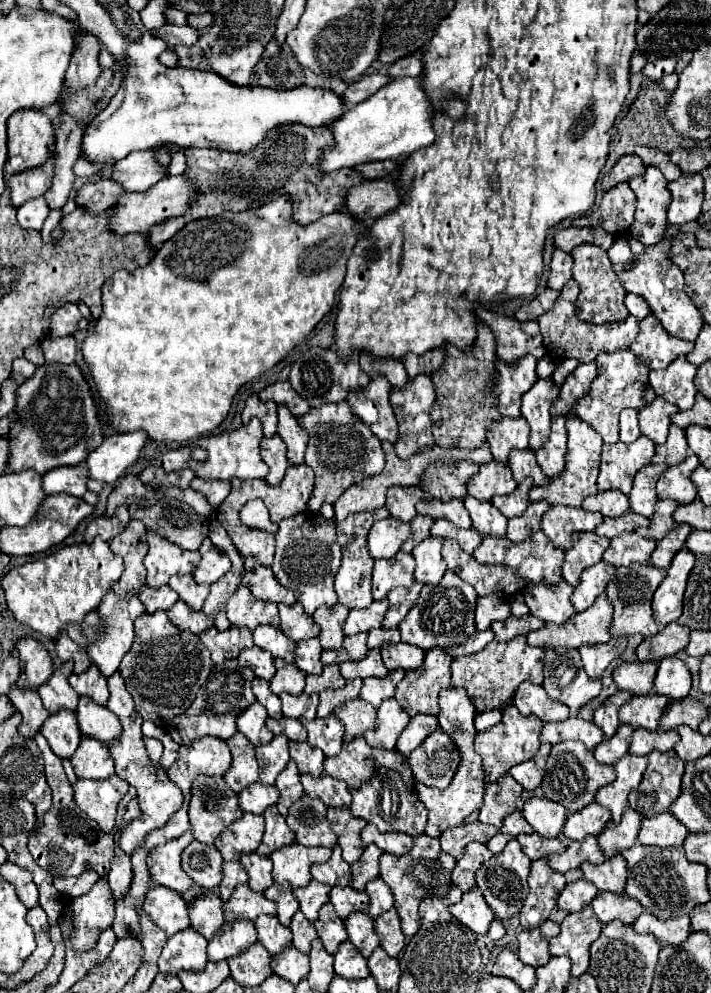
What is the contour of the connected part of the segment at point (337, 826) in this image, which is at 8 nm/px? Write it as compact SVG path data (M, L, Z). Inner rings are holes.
M328 808L328 822L338 836L338 846L342 848L342 858L352 864L362 856L364 844L360 832L366 826L362 818L350 814L348 808Z

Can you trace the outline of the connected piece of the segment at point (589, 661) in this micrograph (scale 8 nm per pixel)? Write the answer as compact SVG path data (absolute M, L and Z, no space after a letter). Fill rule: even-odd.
M610 638L606 644L594 644L594 646L580 646L580 656L584 662L584 670L590 678L600 678L602 672L608 668L608 664L618 658L626 648L626 638Z

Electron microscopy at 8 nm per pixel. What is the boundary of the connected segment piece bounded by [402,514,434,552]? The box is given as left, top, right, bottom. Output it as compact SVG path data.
M416 514L416 518L410 522L412 534L410 534L410 538L402 544L402 550L404 550L404 552L412 552L412 548L418 546L418 542L422 542L424 538L428 538L428 536L430 536L430 526L432 526L432 522L434 522L432 516Z

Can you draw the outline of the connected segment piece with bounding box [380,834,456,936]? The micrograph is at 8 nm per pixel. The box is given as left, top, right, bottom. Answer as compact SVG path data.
M420 834L414 838L414 846L408 854L404 856L394 856L394 854L382 854L380 856L380 878L390 886L394 894L394 908L400 916L402 922L402 932L406 936L412 936L418 932L420 926L420 916L418 916L418 904L426 894L446 894L450 890L450 874L456 866L456 860L450 858L446 852L440 848L438 838L430 838L426 834Z

